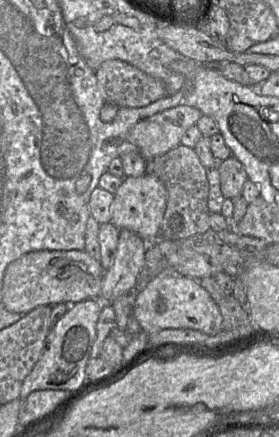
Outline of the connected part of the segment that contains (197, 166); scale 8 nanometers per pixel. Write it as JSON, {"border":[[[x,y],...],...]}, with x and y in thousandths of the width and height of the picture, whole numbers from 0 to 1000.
{"border":[[[649,330],[577,357],[523,368],[523,396],[563,405],[599,435],[599,469],[570,542],[652,549],[728,535],[753,524],[749,419],[738,394],[695,341]]]}

